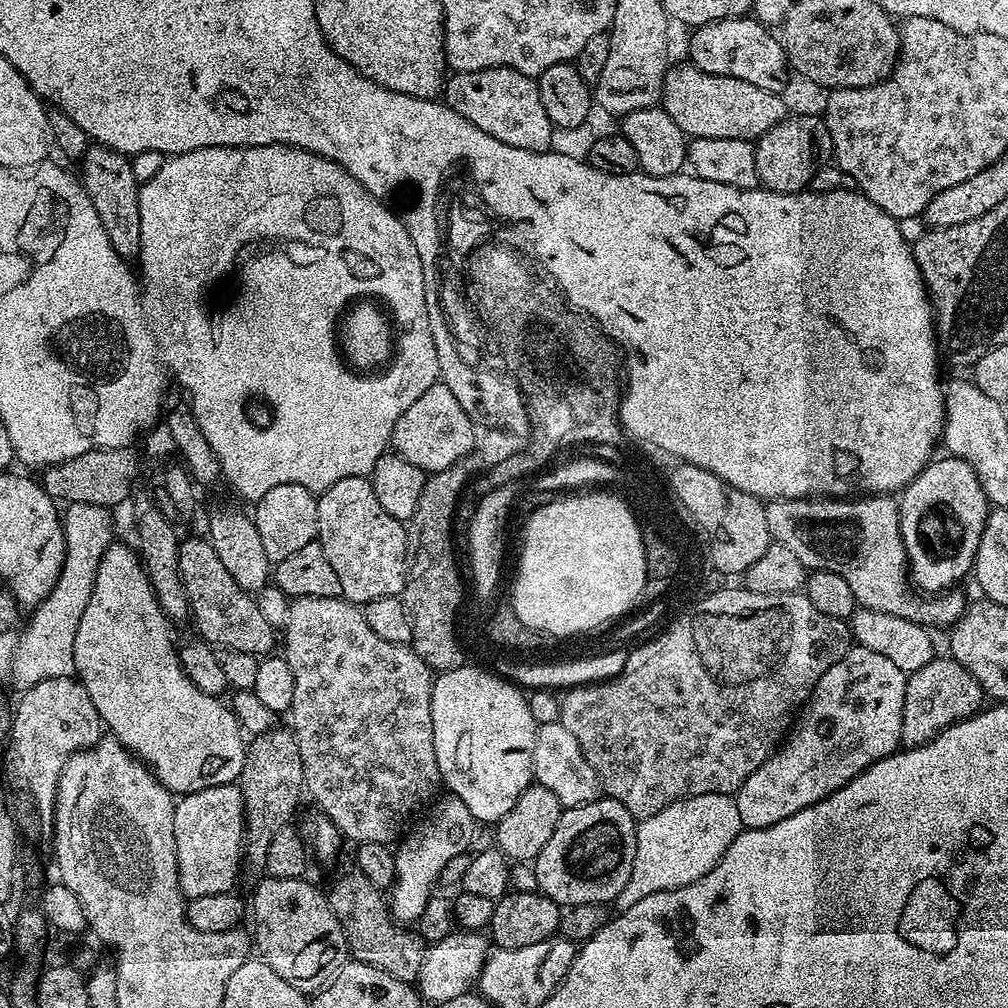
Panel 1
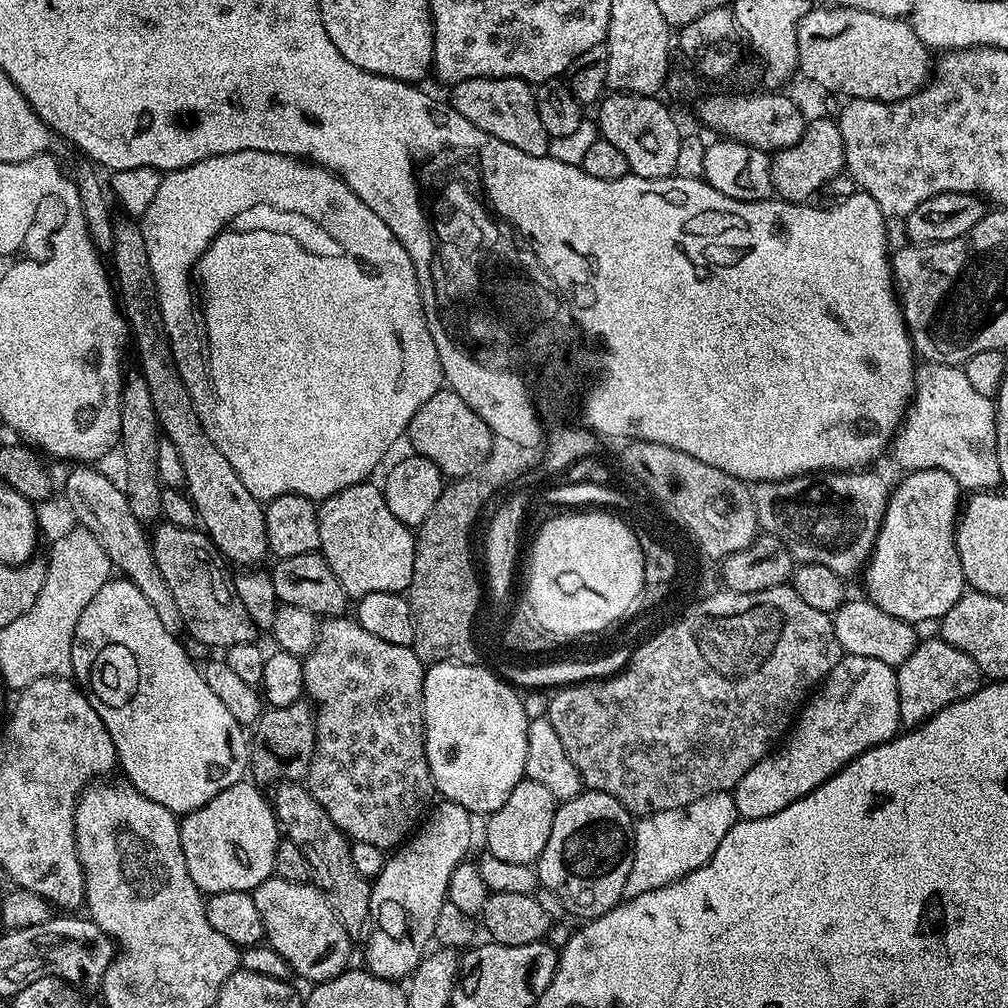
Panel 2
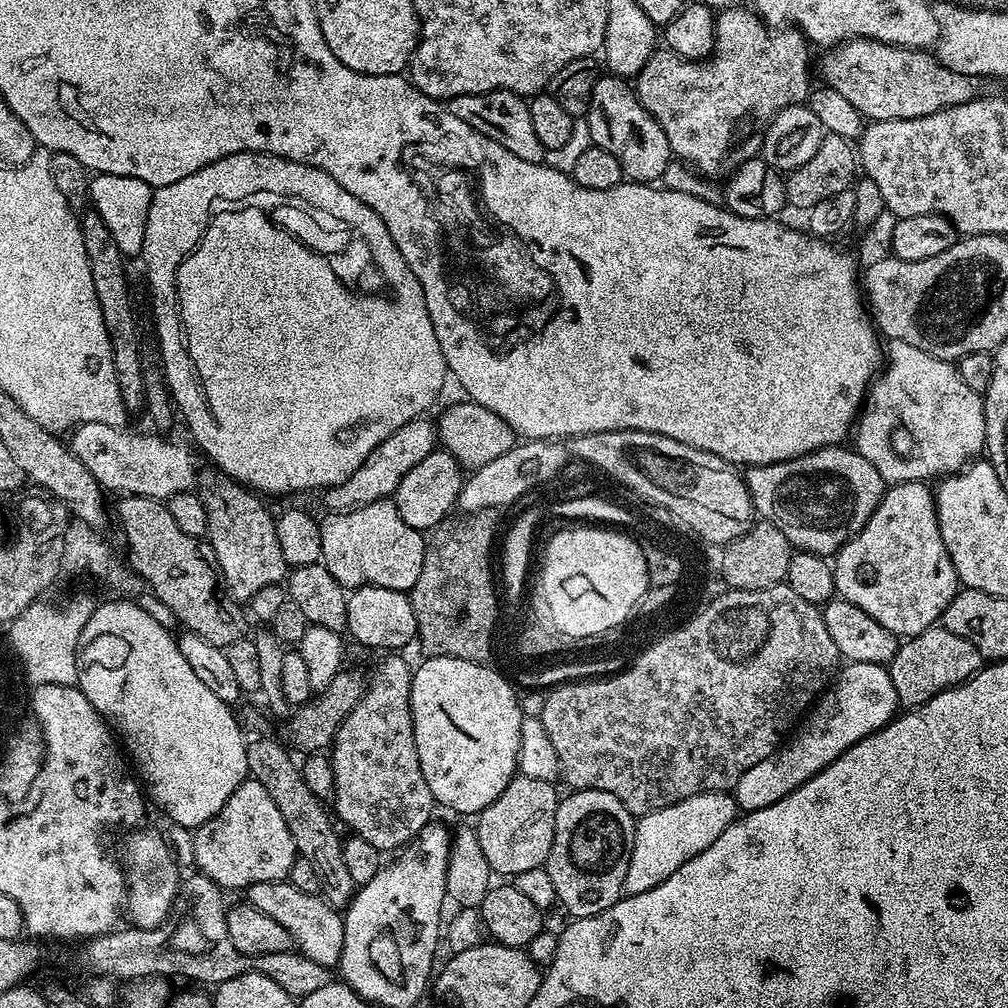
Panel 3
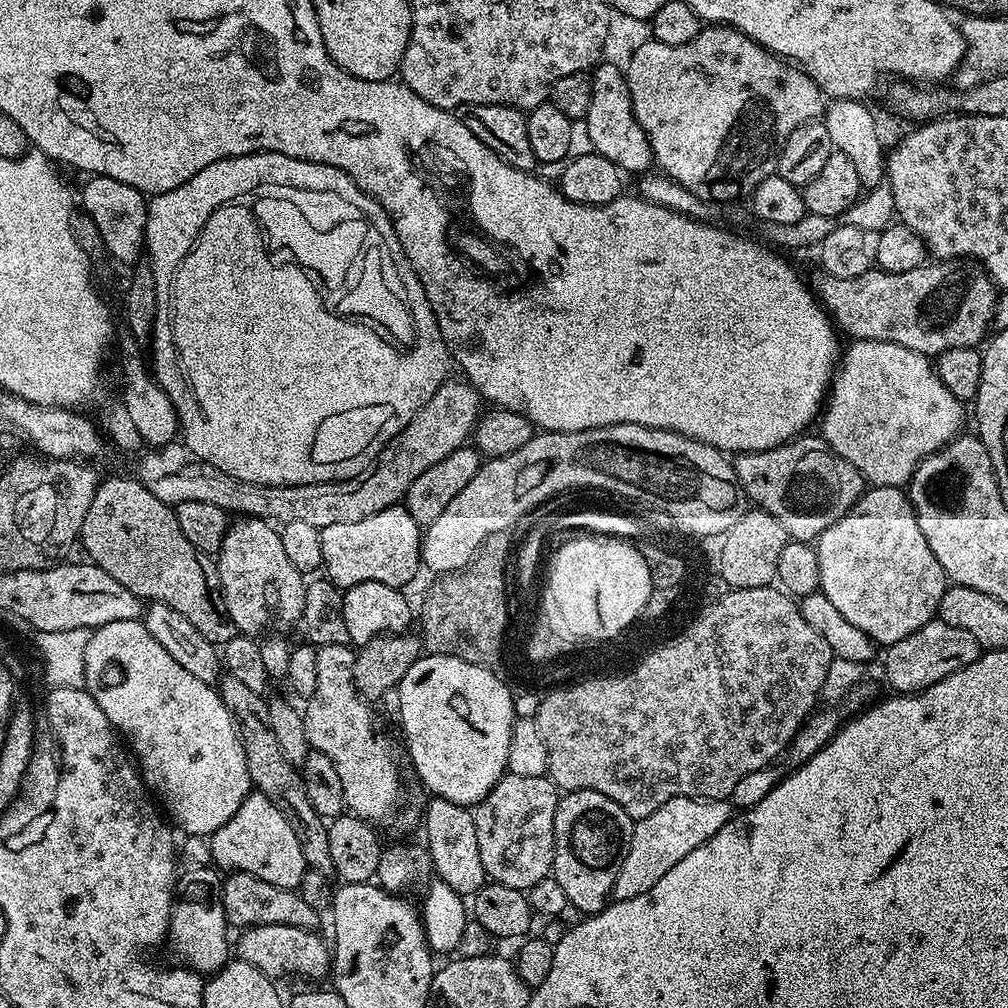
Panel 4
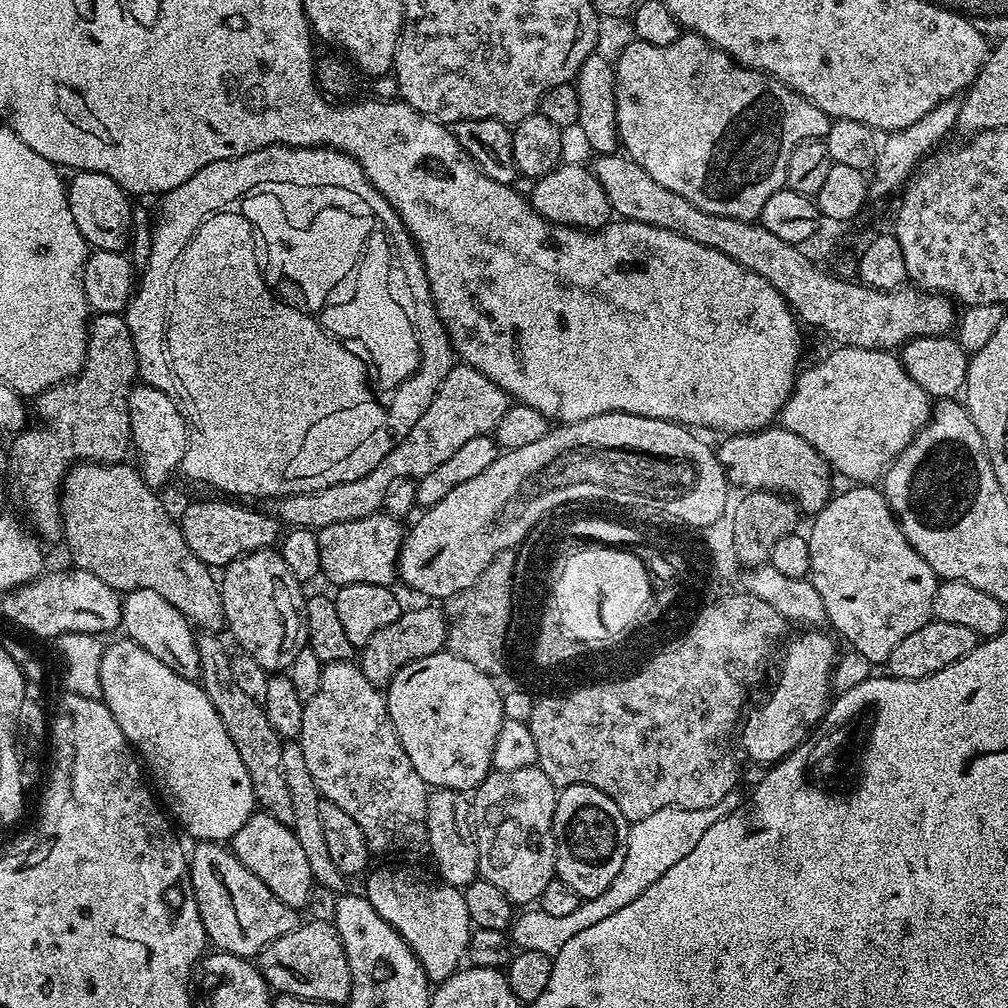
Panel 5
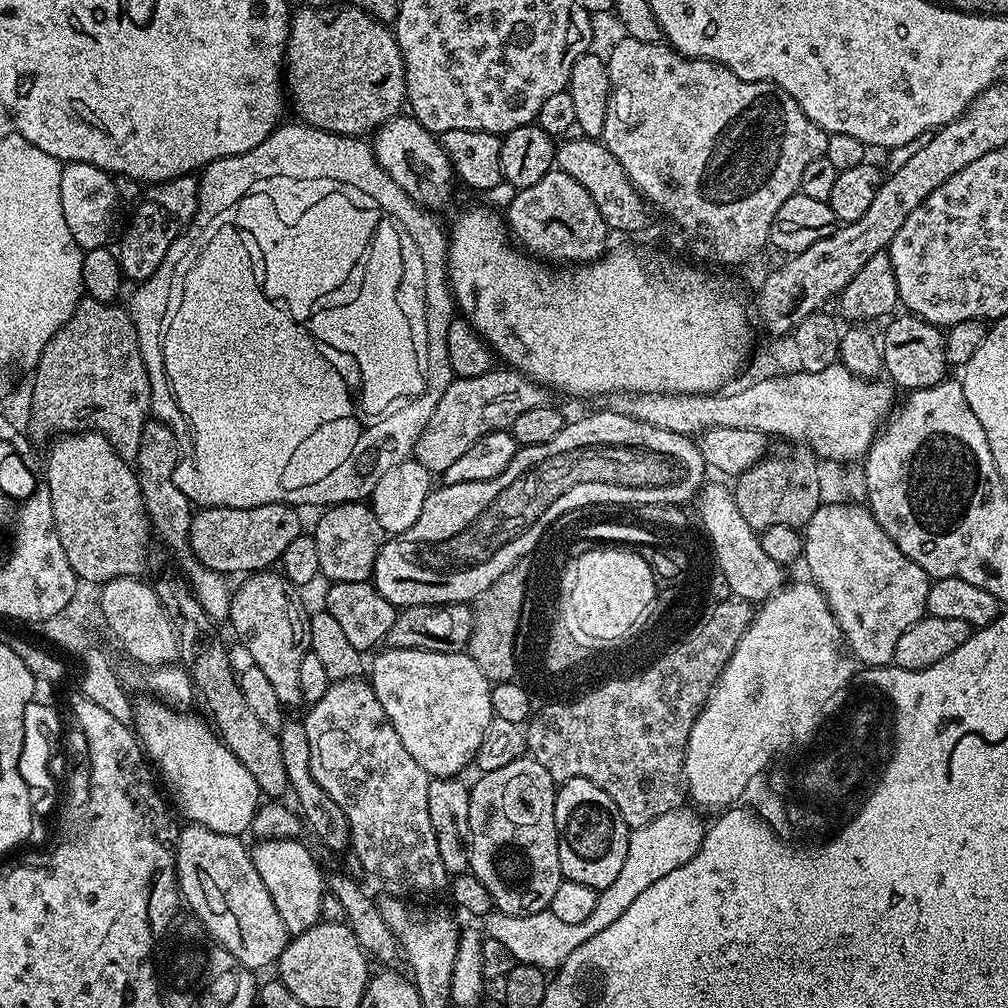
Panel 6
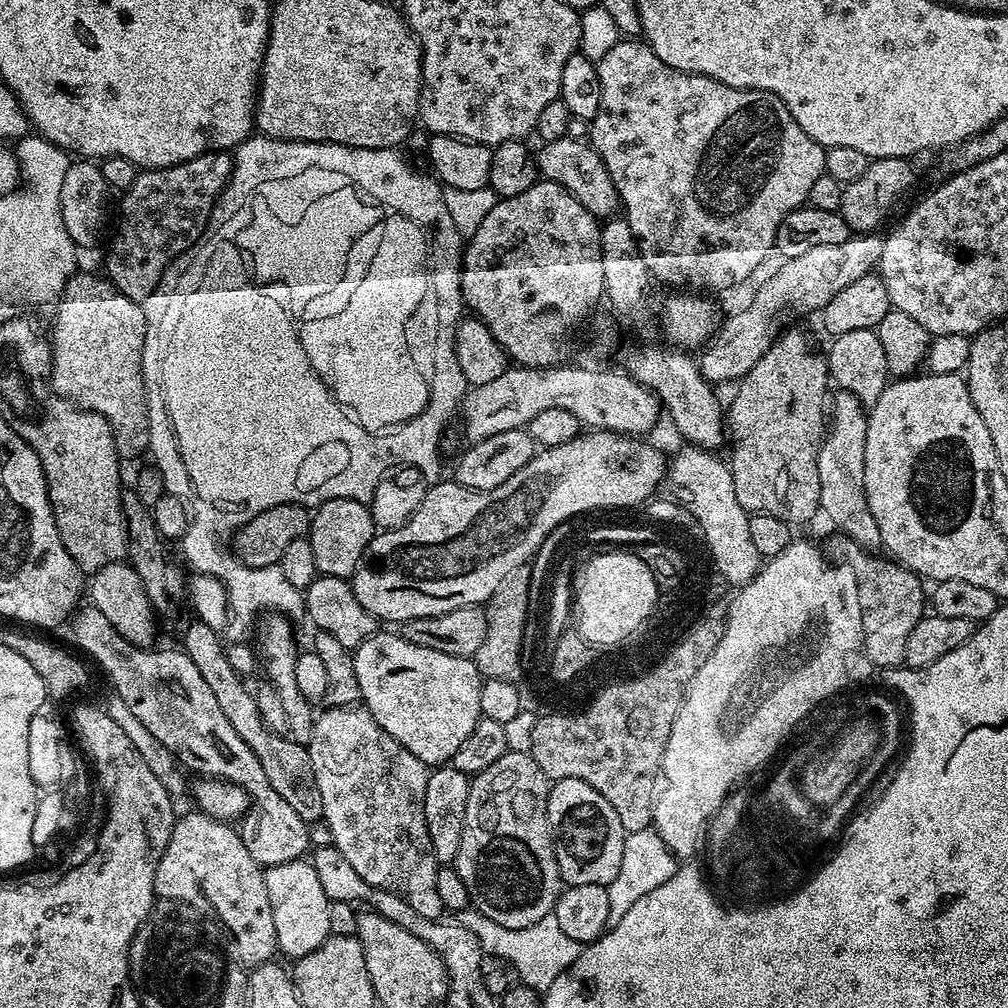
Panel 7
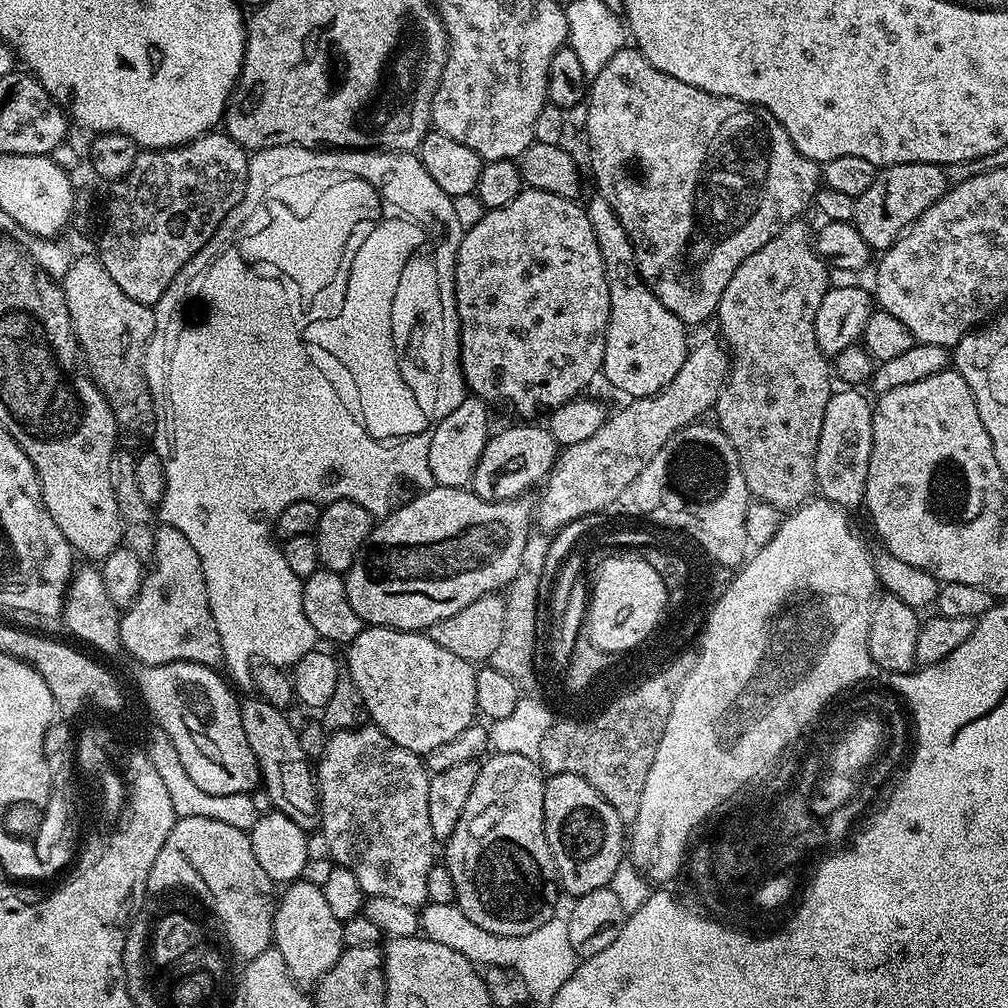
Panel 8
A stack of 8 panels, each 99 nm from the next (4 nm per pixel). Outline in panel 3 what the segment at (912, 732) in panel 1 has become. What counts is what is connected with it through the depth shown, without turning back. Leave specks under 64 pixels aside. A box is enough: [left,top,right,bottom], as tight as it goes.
[886,626,985,710]

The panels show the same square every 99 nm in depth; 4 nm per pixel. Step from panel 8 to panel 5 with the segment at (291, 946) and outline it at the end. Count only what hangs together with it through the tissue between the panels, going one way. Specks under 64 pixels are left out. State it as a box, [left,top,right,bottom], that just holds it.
[230,810,314,910]

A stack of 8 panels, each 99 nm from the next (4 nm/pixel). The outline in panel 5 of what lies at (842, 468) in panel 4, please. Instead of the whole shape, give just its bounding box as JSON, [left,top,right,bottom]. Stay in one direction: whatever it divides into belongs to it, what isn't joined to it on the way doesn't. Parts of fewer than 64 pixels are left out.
[714,426,833,514]

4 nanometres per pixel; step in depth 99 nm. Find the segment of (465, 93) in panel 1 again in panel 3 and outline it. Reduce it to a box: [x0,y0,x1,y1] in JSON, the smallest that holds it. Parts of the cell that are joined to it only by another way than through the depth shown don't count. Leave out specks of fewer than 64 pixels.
[447,90,545,163]

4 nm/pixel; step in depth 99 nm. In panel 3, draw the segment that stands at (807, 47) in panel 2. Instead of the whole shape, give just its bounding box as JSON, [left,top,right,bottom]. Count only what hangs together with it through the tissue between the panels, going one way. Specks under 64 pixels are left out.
[820,40,981,120]

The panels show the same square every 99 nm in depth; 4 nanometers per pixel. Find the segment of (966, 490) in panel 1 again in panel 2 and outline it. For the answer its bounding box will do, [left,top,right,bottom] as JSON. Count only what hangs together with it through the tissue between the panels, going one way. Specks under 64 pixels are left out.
[862,468,966,626]

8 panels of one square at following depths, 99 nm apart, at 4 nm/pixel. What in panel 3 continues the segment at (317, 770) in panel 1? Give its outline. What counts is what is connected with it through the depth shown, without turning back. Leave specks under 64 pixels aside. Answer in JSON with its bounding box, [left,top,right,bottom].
[330,654,434,854]

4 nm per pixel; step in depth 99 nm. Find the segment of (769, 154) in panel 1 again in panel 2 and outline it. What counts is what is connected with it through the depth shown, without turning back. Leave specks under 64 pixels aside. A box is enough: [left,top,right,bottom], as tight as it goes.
[772,119,844,204]

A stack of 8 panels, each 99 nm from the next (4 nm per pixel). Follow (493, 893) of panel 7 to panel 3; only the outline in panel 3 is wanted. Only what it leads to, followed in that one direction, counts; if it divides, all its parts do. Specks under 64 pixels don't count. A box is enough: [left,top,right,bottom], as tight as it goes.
[474,774,558,878]

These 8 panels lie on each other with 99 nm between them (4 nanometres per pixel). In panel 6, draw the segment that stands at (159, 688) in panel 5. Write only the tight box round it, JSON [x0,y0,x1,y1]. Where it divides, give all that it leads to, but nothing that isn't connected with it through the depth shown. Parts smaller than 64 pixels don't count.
[134,703,262,837]

